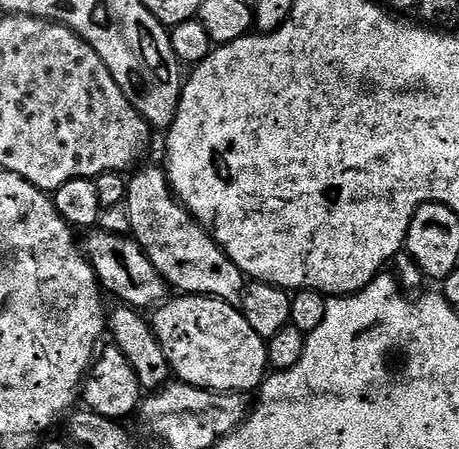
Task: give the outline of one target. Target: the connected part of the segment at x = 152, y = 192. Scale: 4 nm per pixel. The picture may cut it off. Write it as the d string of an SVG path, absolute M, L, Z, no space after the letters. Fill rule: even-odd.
M146 166L137 169L128 178L128 195L124 198L124 207L128 213L131 237L141 246L142 252L173 291L184 296L202 294L206 298L239 303L244 294L246 275L180 203L172 191L172 185L168 183L167 173L161 167L159 170L156 166Z

